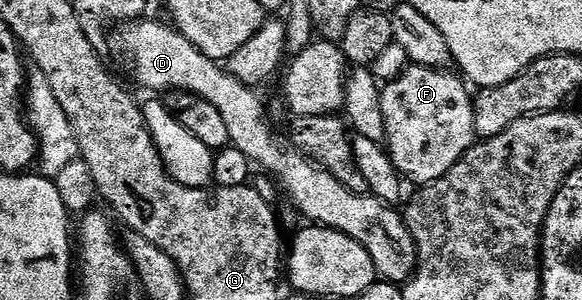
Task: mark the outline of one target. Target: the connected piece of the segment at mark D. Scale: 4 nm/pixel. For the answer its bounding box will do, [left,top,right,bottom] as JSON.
[121,19,418,283]

